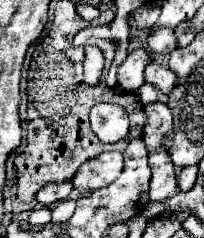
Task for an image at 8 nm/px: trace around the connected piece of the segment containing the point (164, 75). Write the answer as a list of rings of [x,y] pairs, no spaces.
[[[149,62],[145,68],[145,82],[157,86],[163,94],[169,94],[173,90],[173,86],[177,84],[177,74],[173,74],[169,68],[165,68],[157,62]]]

